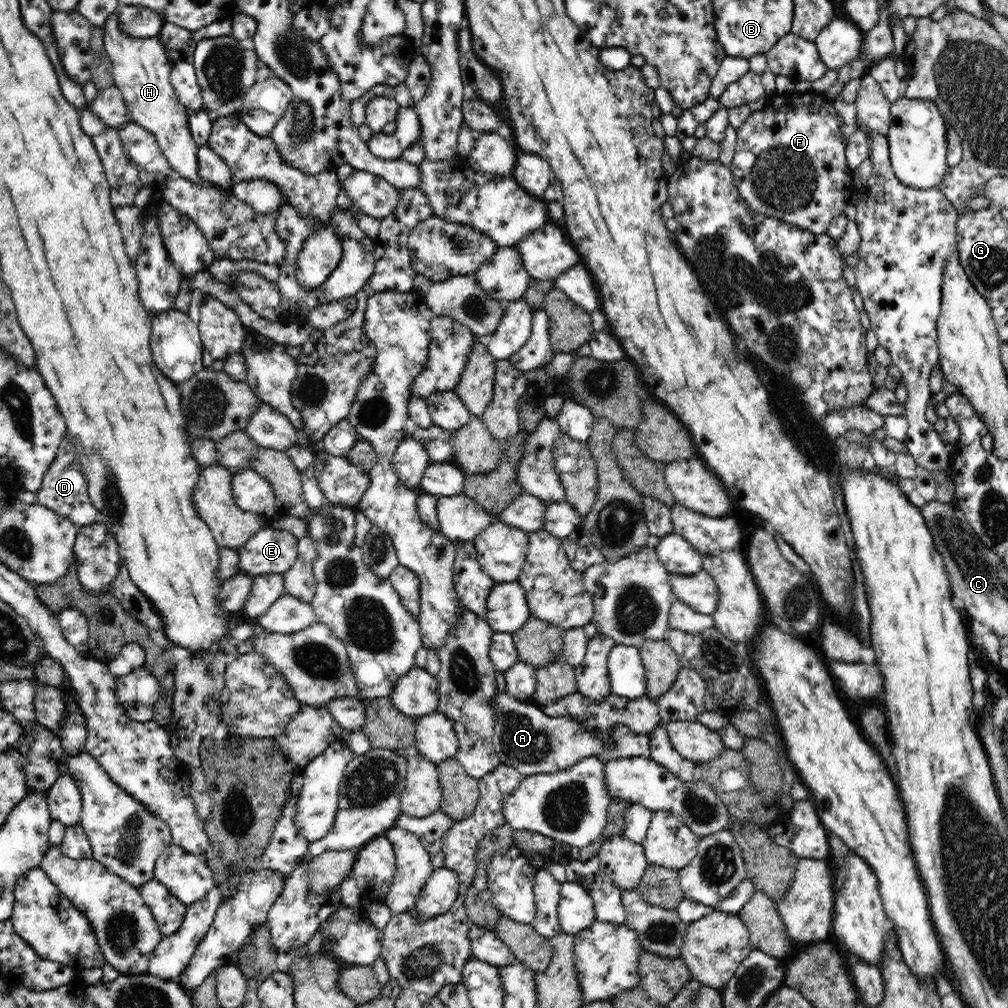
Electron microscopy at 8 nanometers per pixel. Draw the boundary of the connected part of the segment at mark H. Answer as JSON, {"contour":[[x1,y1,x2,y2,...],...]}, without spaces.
{"contour":[[116,10,106,18,101,28,104,49,110,59,113,84,124,97,131,121,154,135,160,150,178,176,198,184,220,187,198,177,196,152,199,146,192,139,188,127,187,108,180,102,171,83,173,62,159,37,136,38,126,34,120,28]]}

